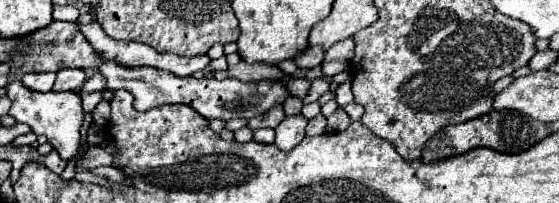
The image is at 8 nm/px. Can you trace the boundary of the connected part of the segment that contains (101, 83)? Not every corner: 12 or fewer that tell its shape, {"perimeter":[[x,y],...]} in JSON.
{"perimeter":[[91,74],[81,92],[91,94],[105,88],[101,74]]}

